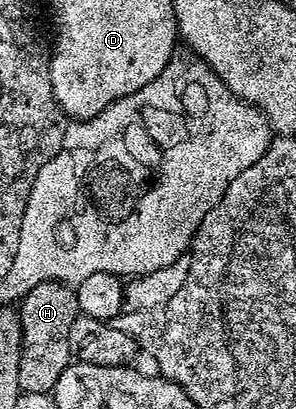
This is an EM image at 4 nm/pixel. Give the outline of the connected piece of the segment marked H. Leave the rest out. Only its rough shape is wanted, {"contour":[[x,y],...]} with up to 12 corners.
{"contour":[[69,284],[20,302],[22,393],[50,393],[72,363]]}

